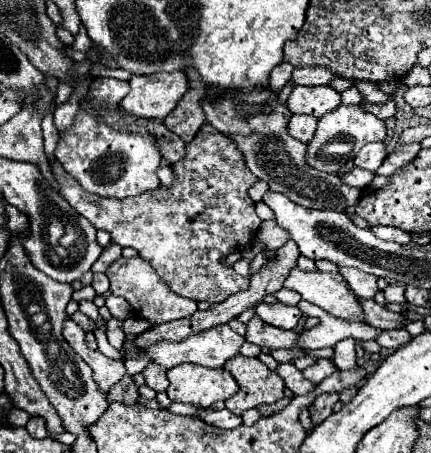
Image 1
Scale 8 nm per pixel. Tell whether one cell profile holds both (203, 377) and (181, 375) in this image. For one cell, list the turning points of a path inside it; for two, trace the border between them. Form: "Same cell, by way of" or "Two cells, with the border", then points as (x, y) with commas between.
Same cell, by way of (201, 386)

